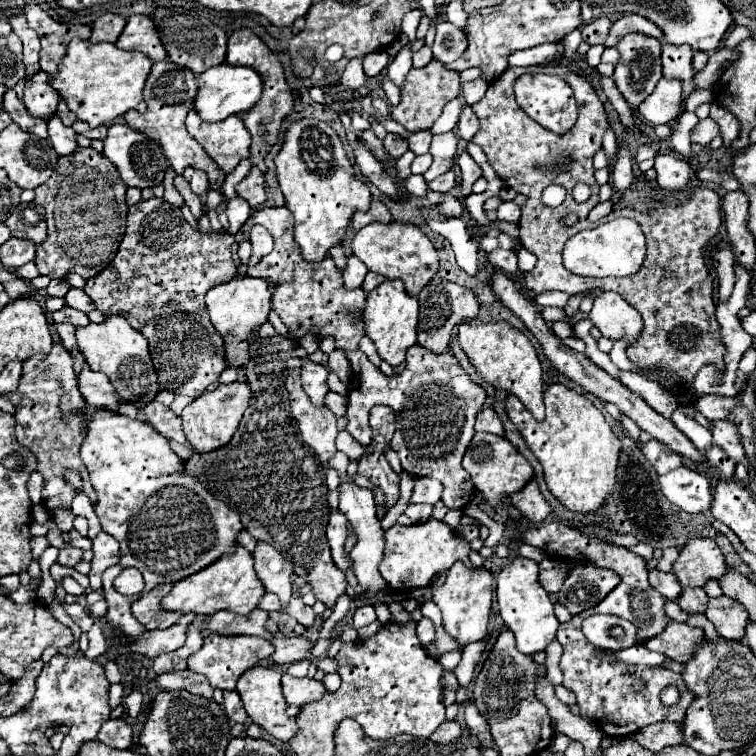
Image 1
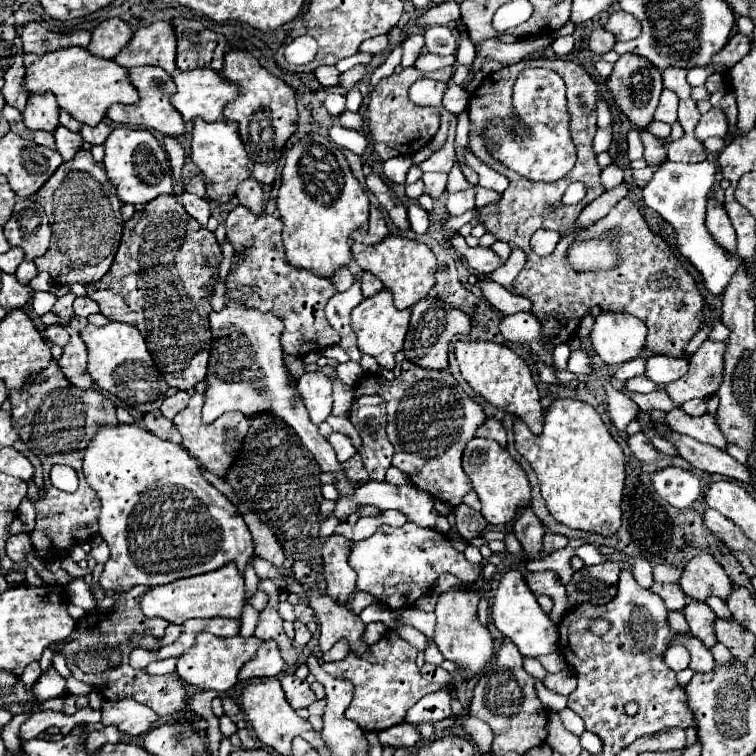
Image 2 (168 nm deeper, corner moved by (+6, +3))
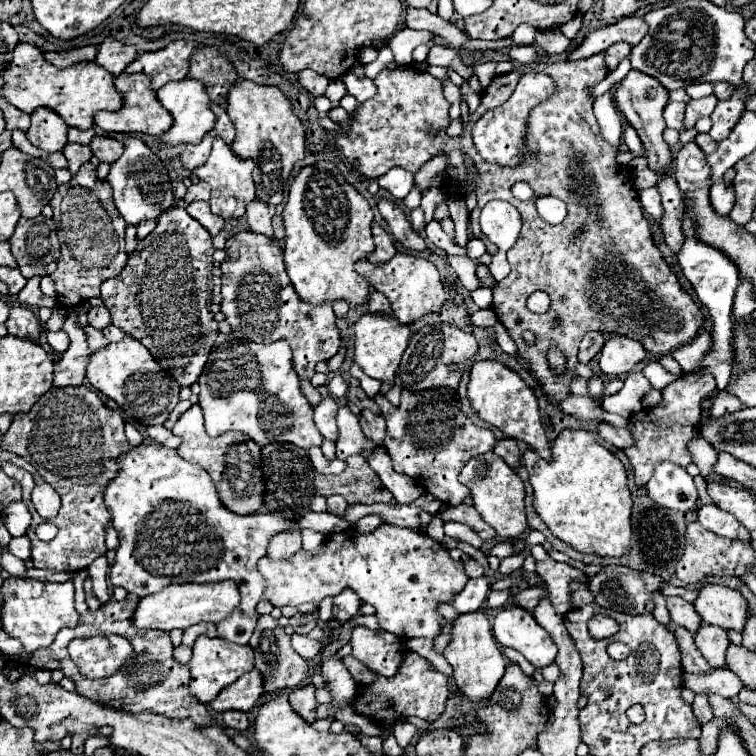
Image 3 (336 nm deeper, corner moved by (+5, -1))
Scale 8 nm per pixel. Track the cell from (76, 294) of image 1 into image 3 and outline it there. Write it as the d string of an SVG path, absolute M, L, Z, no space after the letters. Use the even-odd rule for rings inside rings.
M106 306L92 308L92 310L88 312L88 324L90 324L92 328L96 328L96 330L104 330L104 328L108 328L108 326L112 324L112 316L110 316L108 308L106 308Z

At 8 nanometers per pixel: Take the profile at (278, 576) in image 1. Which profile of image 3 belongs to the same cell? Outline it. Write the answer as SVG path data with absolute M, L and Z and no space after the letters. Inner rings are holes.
M260 616L248 644L250 644L250 648L254 650L254 656L256 656L256 670L262 674L262 680L264 680L264 694L280 692L280 690L286 690L286 688L296 688L306 680L308 662L302 660L302 656L298 656L292 650L290 636L282 630L282 626L278 626L278 622L272 616Z

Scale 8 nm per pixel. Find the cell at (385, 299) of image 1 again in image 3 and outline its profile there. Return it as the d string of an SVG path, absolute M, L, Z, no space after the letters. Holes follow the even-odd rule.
M364 314L354 324L354 362L362 368L362 372L380 382L392 382L396 370L400 366L400 358L408 346L410 330L408 326L398 324L392 316L384 314Z

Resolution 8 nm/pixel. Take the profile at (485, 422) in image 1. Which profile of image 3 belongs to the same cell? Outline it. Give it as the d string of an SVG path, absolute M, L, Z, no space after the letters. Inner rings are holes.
M500 440L500 442L496 442L494 452L496 452L512 470L518 470L518 466L520 466L520 462L522 462L522 450L518 448L518 442L514 442L514 440Z

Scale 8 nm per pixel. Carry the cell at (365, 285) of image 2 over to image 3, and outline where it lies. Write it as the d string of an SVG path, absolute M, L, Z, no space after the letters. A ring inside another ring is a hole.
M372 290L370 302L368 302L368 312L370 314L392 314L388 300L380 292L374 292L374 290Z

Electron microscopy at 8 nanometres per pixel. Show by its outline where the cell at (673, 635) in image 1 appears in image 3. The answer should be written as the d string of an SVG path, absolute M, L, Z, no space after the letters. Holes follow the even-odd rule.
M716 668L708 674L698 674L698 676L690 676L686 672L684 686L698 694L718 692L724 698L736 698L738 692L742 690L742 682L738 680L738 676L734 676L734 672L730 672L726 668Z

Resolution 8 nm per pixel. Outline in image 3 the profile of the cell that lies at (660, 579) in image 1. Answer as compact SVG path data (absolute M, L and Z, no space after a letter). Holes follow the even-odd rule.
M672 596L672 598L666 598L666 608L668 608L670 618L672 618L674 624L686 628L686 630L692 632L692 634L698 632L698 628L700 628L700 624L702 624L702 618L698 616L696 608L694 608L690 602Z

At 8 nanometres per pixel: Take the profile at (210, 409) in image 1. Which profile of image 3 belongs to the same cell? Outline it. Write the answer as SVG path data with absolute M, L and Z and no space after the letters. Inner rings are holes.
M198 404L180 416L176 426L172 428L172 434L182 438L178 454L184 460L202 466L212 476L216 490L218 490L218 496L230 512L254 514L264 506L262 500L264 500L266 490L264 490L264 476L262 476L262 468L260 468L260 460L262 460L260 446L250 442L250 438L246 434L226 432L218 438L210 438L204 430L202 412L200 412Z

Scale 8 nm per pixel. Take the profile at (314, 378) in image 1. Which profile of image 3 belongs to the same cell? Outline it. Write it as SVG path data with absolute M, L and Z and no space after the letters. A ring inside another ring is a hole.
M324 398L316 408L314 408L314 424L320 430L320 434L326 440L336 442L338 440L338 426L336 426L336 412L338 412L338 404L334 402L334 398Z

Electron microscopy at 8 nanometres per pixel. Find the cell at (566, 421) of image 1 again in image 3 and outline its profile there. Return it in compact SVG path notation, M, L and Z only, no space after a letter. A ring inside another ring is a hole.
M564 430L552 446L552 462L542 460L534 450L526 450L524 466L530 474L530 484L534 488L534 510L556 538L560 538L578 552L596 556L620 558L630 550L632 494L628 490L624 464L610 450L600 446L590 432Z

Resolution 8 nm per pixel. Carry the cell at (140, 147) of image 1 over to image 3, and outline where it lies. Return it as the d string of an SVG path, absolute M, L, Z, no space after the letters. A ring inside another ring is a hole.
M138 138L124 142L124 154L112 164L108 184L114 190L114 204L126 224L138 226L144 220L156 220L164 210L174 206L174 190L162 160Z

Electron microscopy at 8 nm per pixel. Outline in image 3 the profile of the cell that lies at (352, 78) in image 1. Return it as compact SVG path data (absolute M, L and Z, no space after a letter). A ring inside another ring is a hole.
M302 70L302 72L298 72L298 80L300 80L302 88L306 92L310 92L312 96L322 96L326 92L328 84L330 84L330 80L326 76L316 74L314 70Z

